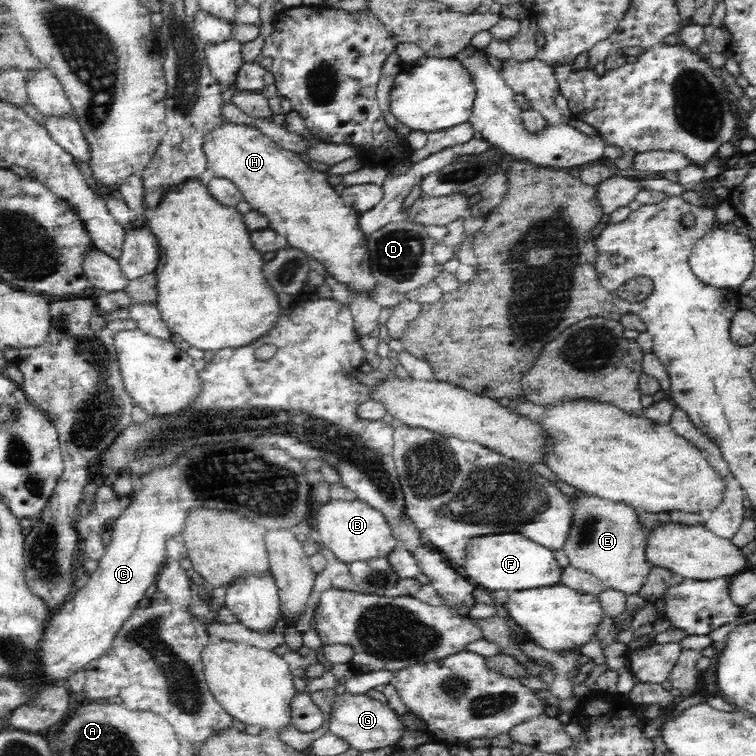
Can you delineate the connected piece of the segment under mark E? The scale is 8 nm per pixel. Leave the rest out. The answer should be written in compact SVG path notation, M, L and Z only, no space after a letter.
M590 493L572 494L569 502L572 524L561 550L568 556L570 564L593 574L605 585L626 595L637 594L652 563L646 557L649 531L640 524L636 507L623 502L612 502Z

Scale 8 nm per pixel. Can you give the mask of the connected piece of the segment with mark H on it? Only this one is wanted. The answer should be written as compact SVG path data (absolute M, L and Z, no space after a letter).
M222 121L210 127L203 136L202 150L207 161L207 169L218 178L227 178L243 194L252 210L261 212L268 218L269 227L286 238L289 246L300 249L318 260L327 272L338 282L346 284L350 291L366 291L377 283L371 275L370 255L367 241L360 230L358 221L362 216L353 208L348 208L328 182L328 173L314 170L301 156L274 142L260 129L248 124Z

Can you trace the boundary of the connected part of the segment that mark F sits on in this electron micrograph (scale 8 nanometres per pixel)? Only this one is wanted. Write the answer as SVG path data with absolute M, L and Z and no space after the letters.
M515 531L470 537L465 544L464 572L468 581L490 593L496 590L526 590L550 586L560 580L561 566L553 551Z

